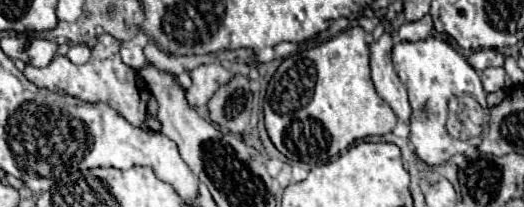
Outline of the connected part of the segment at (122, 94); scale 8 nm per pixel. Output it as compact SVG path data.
M102 34L98 36L98 44L92 50L92 58L86 64L78 66L78 64L72 64L66 56L58 56L46 68L26 66L24 76L38 88L46 88L46 90L60 92L60 94L70 94L82 102L104 102L110 108L114 108L120 116L124 116L132 126L144 126L148 100L142 100L144 84L142 84L140 72L124 64L120 60L118 50L120 50L120 42L110 34Z

